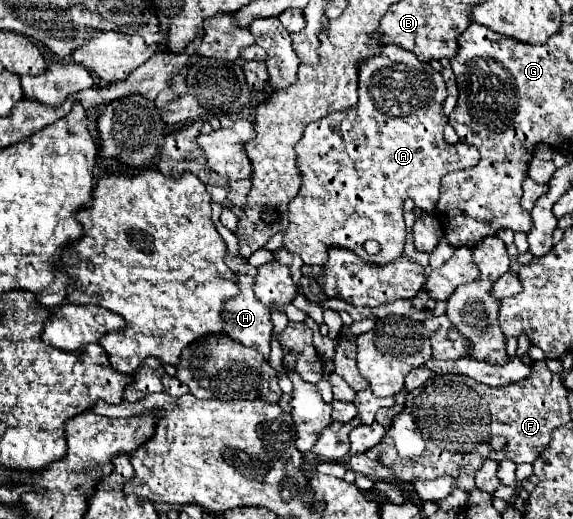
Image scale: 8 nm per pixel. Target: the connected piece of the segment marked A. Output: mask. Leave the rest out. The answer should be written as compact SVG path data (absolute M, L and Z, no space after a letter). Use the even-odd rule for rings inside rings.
M381 46L383 50L379 50L377 56L369 56L365 62L359 64L359 102L355 108L343 110L343 112L333 112L327 118L321 118L319 122L311 122L311 126L307 126L303 138L299 140L299 144L295 146L295 154L297 154L297 168L301 174L301 188L299 194L293 198L293 202L289 204L289 226L285 230L283 236L283 248L287 248L291 254L301 256L301 260L305 264L323 264L327 262L327 250L335 244L359 254L363 260L371 260L375 264L383 264L383 262L391 262L395 258L399 258L399 254L403 254L403 246L405 246L405 222L403 222L403 202L407 198L415 200L415 206L421 210L431 212L437 206L439 200L439 182L445 174L453 172L453 170L463 170L463 168L473 168L479 164L479 152L475 146L471 144L463 144L459 142L457 146L449 146L443 140L443 128L447 124L447 116L443 114L443 102L447 98L447 88L445 82L441 78L441 74L437 70L431 68L431 64L427 62L419 62L411 52L401 50L399 46ZM367 240L377 240L381 244L381 252L375 256L369 256L363 248L363 244Z

